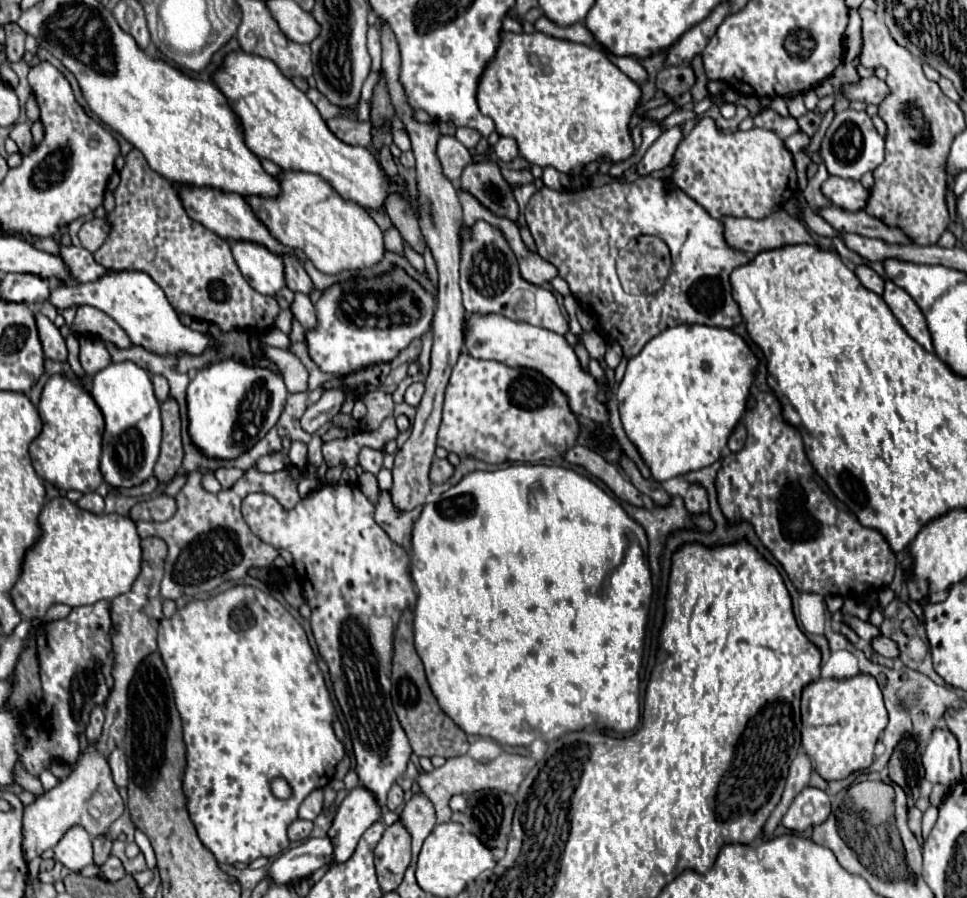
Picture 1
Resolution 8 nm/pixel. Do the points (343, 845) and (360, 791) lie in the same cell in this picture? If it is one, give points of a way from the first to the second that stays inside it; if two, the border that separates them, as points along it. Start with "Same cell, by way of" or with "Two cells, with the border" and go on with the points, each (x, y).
Same cell, by way of (355, 830)

